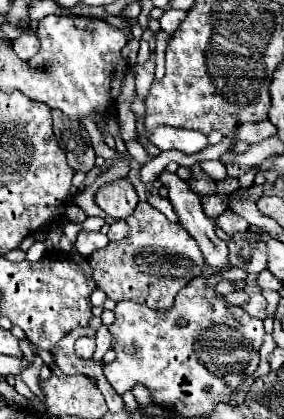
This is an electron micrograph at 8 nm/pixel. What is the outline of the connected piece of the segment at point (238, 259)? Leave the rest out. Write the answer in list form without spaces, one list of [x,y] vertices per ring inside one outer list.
[[[237,232],[227,240],[229,262],[249,274],[259,274],[267,268],[267,244],[261,234]]]

